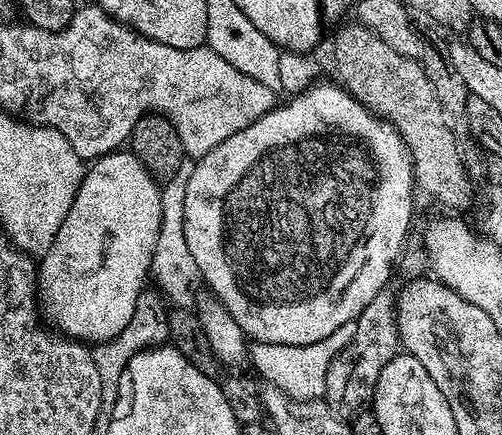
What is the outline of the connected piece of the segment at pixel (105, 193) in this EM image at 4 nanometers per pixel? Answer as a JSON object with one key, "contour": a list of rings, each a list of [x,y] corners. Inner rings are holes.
{"contour":[[[122,148],[113,151],[112,154],[105,154],[90,166],[93,167],[90,170],[88,167],[84,171],[79,184],[79,192],[73,194],[71,208],[65,212],[63,224],[57,226],[55,240],[49,244],[49,249],[40,255],[37,267],[37,301],[40,313],[50,327],[56,328],[69,338],[76,338],[78,342],[96,344],[109,342],[115,336],[119,336],[119,332],[123,332],[123,328],[127,328],[127,324],[131,324],[131,315],[135,313],[135,300],[139,300],[142,290],[146,289],[151,278],[153,253],[163,238],[163,222],[161,226],[161,190],[157,187],[160,186],[158,179],[152,178],[147,172],[147,168],[143,168],[141,161],[128,149]]]}

